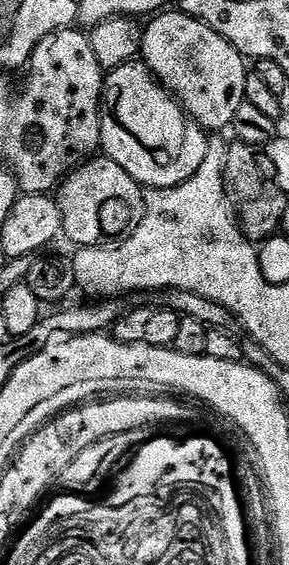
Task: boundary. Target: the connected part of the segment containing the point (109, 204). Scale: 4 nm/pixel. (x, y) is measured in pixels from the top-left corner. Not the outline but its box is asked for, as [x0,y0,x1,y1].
[57,156,144,248]

